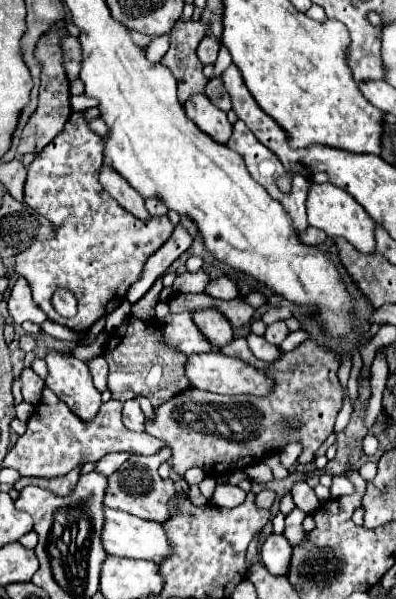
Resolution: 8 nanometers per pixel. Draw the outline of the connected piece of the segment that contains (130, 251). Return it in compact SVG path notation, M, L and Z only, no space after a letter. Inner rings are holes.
M72 113L60 137L46 145L30 163L24 185L24 203L50 221L54 237L20 251L16 255L16 271L30 283L32 297L48 319L74 331L86 331L92 323L112 313L124 301L130 285L142 275L146 259L174 231L168 217L140 221L102 189L98 181L104 165L102 149L100 137L88 129L82 113ZM58 287L66 287L78 299L76 317L64 319L54 311L52 295Z

